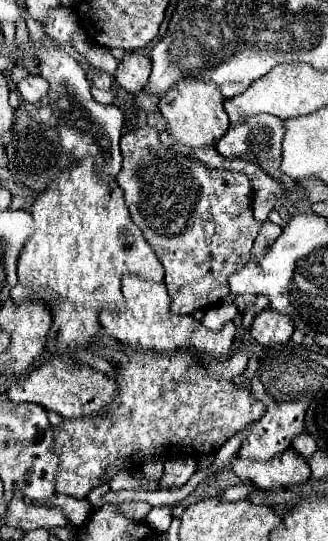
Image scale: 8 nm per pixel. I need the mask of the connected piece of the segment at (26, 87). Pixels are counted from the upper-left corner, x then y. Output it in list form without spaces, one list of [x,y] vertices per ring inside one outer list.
[[[28,75],[16,83],[16,91],[26,103],[40,103],[40,99],[48,93],[48,83],[40,75]]]

